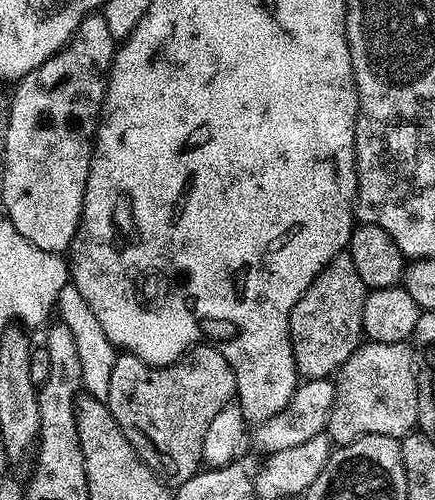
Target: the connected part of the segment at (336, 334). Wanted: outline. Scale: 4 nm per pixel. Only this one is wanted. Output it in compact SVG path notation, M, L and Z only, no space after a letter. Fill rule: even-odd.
M347 254L337 257L311 282L311 286L299 298L289 316L289 333L293 339L293 353L298 373L305 380L324 380L332 377L351 358L351 354L363 343L365 327L365 297L367 289L363 278L359 278L359 270L355 270L355 262Z

